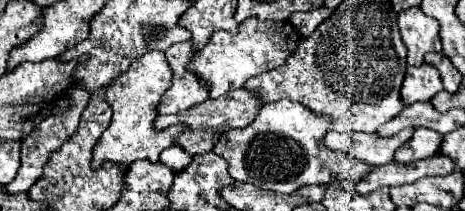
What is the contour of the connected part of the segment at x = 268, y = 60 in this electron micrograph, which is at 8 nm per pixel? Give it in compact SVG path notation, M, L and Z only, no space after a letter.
M250 18L240 24L238 34L230 34L226 30L214 32L210 44L206 44L206 48L196 52L196 56L192 58L190 70L196 72L210 86L210 98L220 98L228 90L242 88L250 78L284 64L296 52L298 42L300 32L288 20L274 22Z

